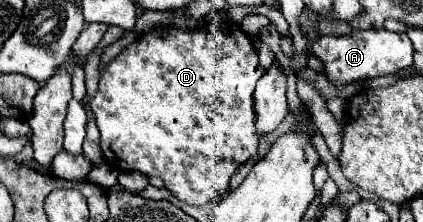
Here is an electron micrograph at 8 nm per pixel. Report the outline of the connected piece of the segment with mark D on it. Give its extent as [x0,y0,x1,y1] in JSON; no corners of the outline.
[91,20,265,206]

